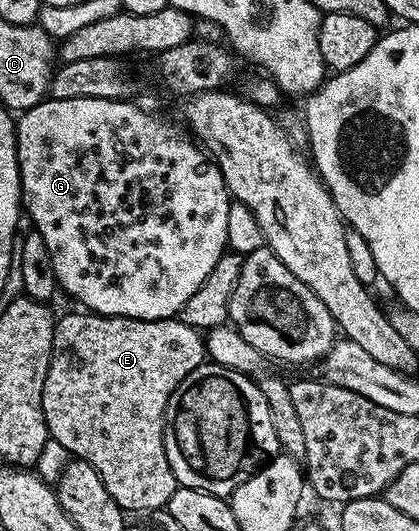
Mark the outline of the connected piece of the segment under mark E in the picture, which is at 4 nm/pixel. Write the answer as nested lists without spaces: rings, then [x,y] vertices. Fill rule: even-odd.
[[[81,313],[82,315],[66,315],[54,324],[54,340],[52,341],[52,357],[48,365],[48,377],[44,381],[44,393],[42,394],[42,408],[44,409],[44,421],[50,430],[50,438],[60,441],[64,449],[70,451],[75,459],[88,461],[96,473],[100,473],[100,481],[104,481],[104,489],[108,489],[110,499],[120,505],[123,512],[147,511],[153,513],[165,508],[166,503],[172,497],[172,493],[179,486],[176,477],[172,473],[172,465],[168,465],[168,457],[164,449],[164,429],[166,428],[166,406],[180,381],[192,373],[207,358],[206,345],[203,332],[195,327],[184,325],[181,319],[125,319],[119,315],[95,315],[93,313]]]

